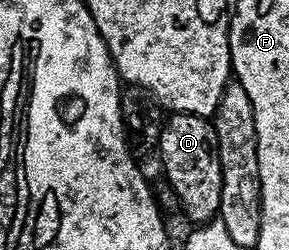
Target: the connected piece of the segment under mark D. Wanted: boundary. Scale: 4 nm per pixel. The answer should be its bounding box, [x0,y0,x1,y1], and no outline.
[159,112,221,225]

